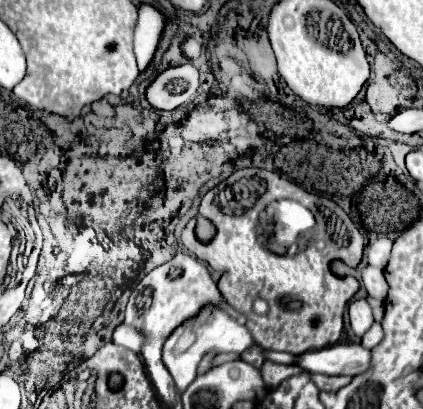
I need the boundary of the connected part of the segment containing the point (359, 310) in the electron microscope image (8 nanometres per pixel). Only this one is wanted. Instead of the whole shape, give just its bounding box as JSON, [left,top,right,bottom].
[348,299,374,337]

